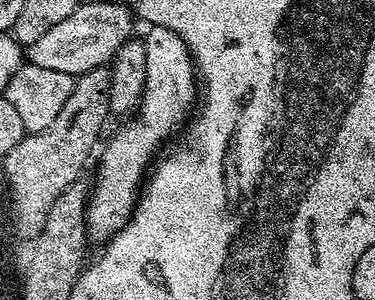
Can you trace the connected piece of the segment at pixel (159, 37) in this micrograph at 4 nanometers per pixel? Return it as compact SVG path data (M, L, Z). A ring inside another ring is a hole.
M150 26L148 30L143 35L147 49L147 85L141 105L135 117L122 122L125 124L110 137L109 144L100 148L96 160L98 179L97 184L94 182L91 187L85 226L90 240L97 245L112 239L114 232L125 227L125 222L133 215L147 172L154 162L153 154L176 133L181 122L184 124L190 118L199 99L197 68L193 65L193 55L183 37L166 27Z

